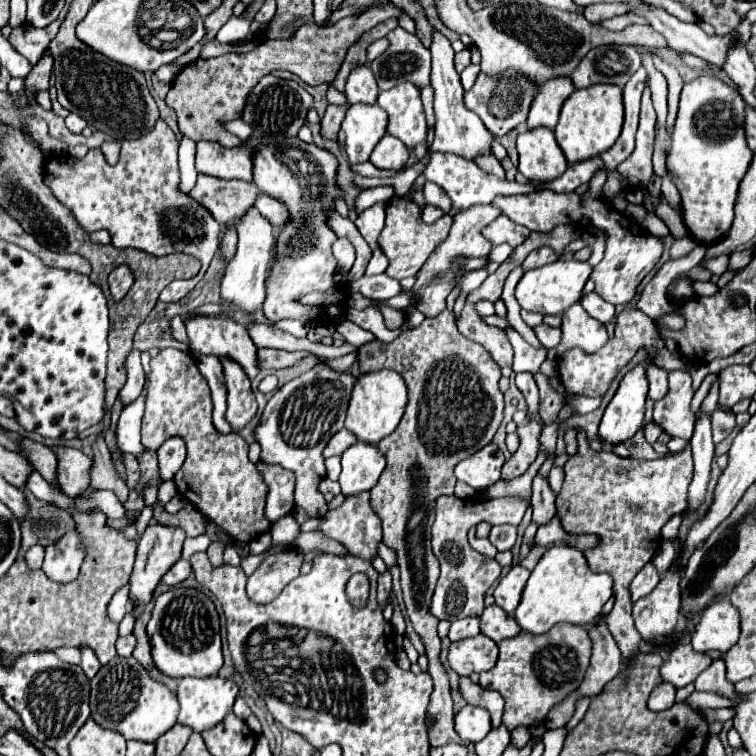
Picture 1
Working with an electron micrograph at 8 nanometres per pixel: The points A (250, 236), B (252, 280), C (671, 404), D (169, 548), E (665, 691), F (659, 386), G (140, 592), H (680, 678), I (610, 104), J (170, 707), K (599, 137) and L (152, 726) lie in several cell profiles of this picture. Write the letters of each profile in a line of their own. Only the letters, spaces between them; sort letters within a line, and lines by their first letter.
A B
C
D G
E
F
H
I K
J L

